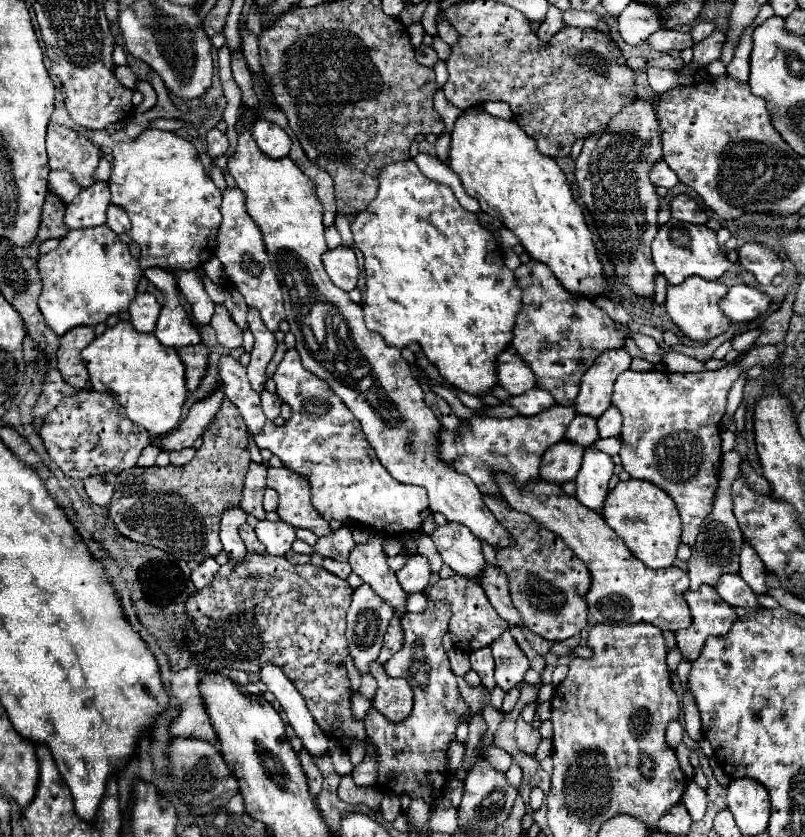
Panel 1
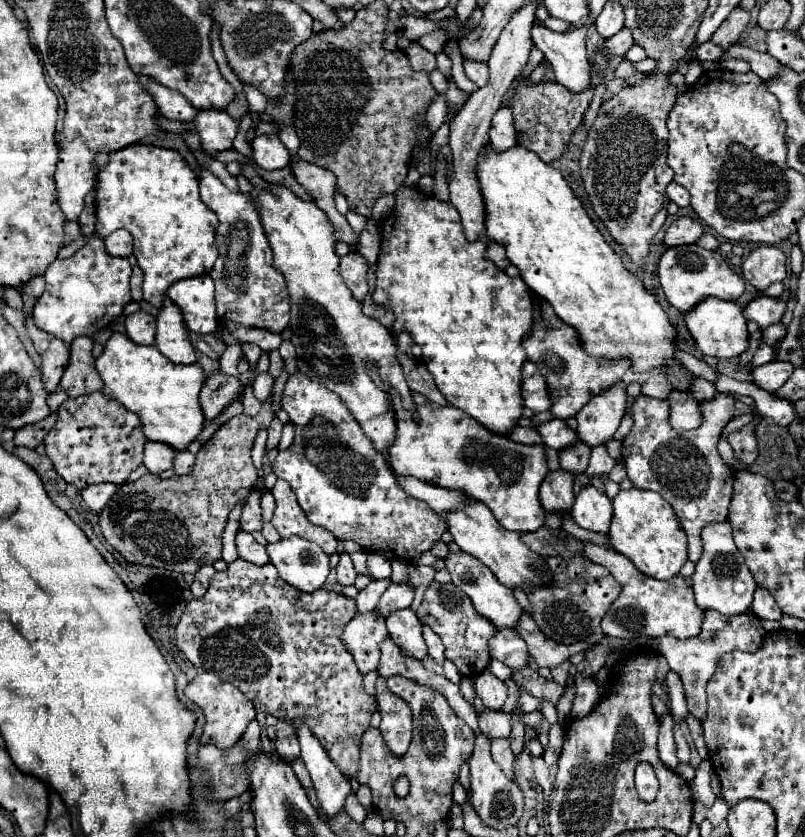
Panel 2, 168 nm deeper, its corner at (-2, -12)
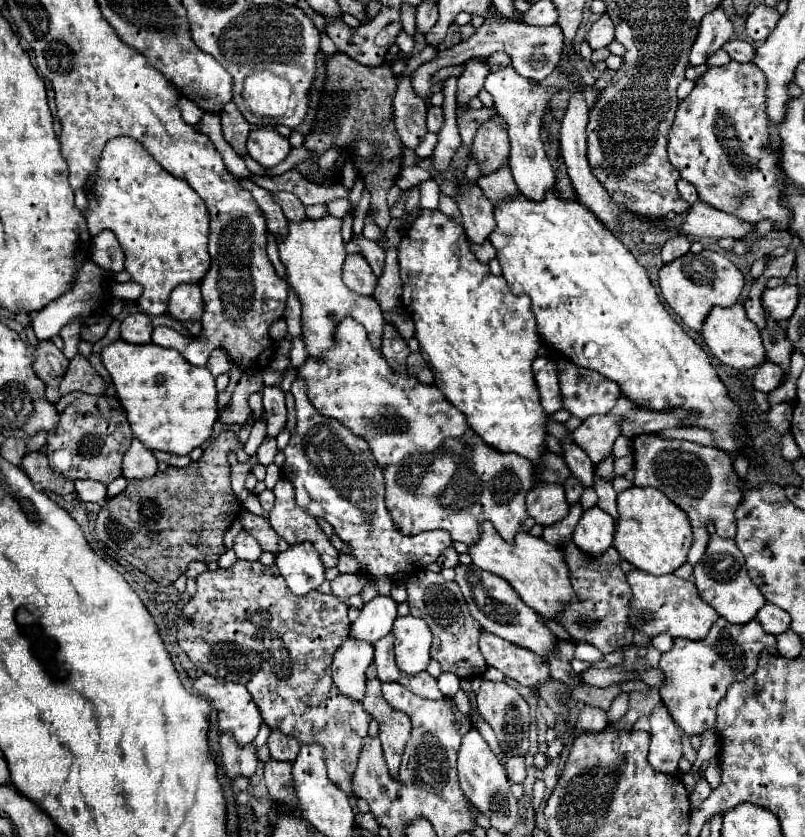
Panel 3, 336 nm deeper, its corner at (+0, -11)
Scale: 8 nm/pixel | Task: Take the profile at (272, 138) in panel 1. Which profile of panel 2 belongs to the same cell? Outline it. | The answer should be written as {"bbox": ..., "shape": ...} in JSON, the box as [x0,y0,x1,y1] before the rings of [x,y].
{"bbox":[253,134,289,170],"shape":[[[277,134],[255,136],[253,140],[253,160],[263,170],[279,170],[289,164],[289,150],[279,140]]]}

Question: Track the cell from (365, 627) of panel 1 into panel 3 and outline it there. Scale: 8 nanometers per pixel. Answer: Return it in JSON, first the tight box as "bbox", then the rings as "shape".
{"bbox":[333,637,373,701],"shape":[[[347,637],[333,657],[333,681],[341,693],[361,701],[365,693],[365,671],[373,663],[373,645],[363,639]]]}

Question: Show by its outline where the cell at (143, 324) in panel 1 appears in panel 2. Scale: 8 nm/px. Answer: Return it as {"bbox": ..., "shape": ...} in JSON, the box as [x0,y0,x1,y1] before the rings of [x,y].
{"bbox":[125,312,155,344],"shape":[[[147,312],[129,314],[125,320],[127,336],[137,344],[155,344],[155,318]]]}

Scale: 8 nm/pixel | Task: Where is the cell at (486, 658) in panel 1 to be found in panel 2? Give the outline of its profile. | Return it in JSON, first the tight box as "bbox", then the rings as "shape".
{"bbox":[475,670,507,710],"shape":[[[483,670],[479,676],[475,676],[475,690],[477,696],[483,700],[485,708],[489,710],[501,710],[507,700],[505,682],[495,678],[489,670]]]}

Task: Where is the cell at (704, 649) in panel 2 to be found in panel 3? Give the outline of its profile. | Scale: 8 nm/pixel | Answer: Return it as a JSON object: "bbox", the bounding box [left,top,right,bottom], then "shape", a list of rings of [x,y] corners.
{"bbox":[659,617,775,735],"shape":[[[719,617],[705,639],[674,640],[673,647],[661,655],[659,669],[665,673],[665,685],[659,689],[665,707],[671,717],[681,725],[687,735],[705,733],[715,727],[715,709],[719,699],[725,695],[725,689],[733,681],[743,681],[757,669],[757,653],[761,649],[773,649],[775,635],[767,633],[757,619],[751,619],[745,625],[729,623]]]}

